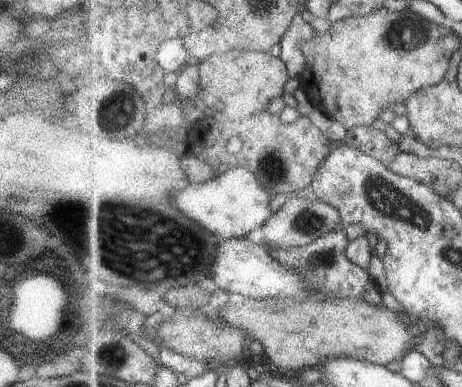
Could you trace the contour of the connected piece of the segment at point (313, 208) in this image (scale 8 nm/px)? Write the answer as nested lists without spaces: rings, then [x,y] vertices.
[[[306,197],[290,198],[285,205],[279,209],[275,219],[271,217],[267,223],[262,226],[263,241],[271,249],[295,249],[295,247],[307,247],[315,243],[325,234],[335,231],[339,225],[343,225],[342,215],[339,209],[332,204],[322,202],[321,200],[312,200]]]

